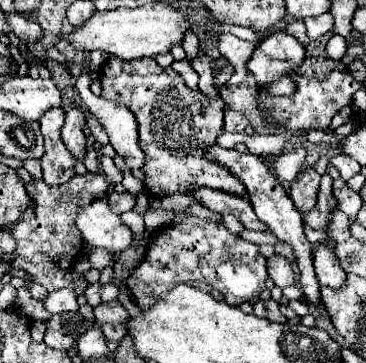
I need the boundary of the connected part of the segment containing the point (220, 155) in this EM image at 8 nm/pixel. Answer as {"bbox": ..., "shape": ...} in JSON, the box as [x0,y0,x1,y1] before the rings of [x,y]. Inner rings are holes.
{"bbox":[206,146,322,308],"shape":[[[212,146],[206,154],[210,160],[220,162],[222,166],[226,166],[234,176],[238,176],[242,180],[242,184],[246,186],[246,192],[250,196],[252,208],[256,212],[256,216],[270,228],[272,234],[276,234],[278,240],[286,242],[288,246],[292,246],[294,256],[296,256],[296,264],[298,264],[298,272],[300,272],[300,286],[302,286],[302,294],[304,300],[316,308],[320,308],[322,304],[322,296],[320,296],[320,282],[314,274],[314,266],[312,266],[312,244],[306,240],[304,236],[304,224],[302,224],[302,214],[296,210],[294,202],[290,202],[290,196],[286,194],[286,190],[280,186],[280,182],[276,180],[276,176],[270,172],[270,168],[264,164],[262,156],[254,156],[250,152],[240,154],[238,150],[226,150],[220,146]]]}

